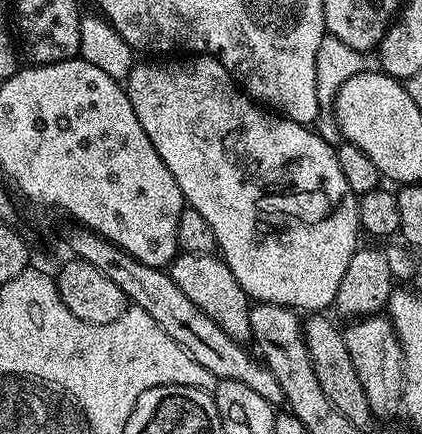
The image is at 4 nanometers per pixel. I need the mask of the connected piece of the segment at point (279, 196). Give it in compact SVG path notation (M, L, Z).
M198 54L196 56L182 57L182 62L177 60L145 60L138 61L127 79L127 93L131 104L135 108L135 116L139 116L139 124L143 124L143 132L155 144L155 152L167 164L167 168L175 176L175 184L179 184L181 195L186 203L211 224L211 232L215 232L217 250L220 257L235 272L235 280L249 295L254 303L270 302L276 306L287 306L298 312L325 312L328 306L332 307L337 301L339 284L343 284L343 276L347 272L347 264L351 264L351 256L359 249L357 234L361 230L361 221L357 211L359 195L347 184L347 176L343 176L343 168L339 168L337 151L328 146L313 128L293 122L276 112L270 112L266 107L256 103L223 68L223 64L212 54Z

